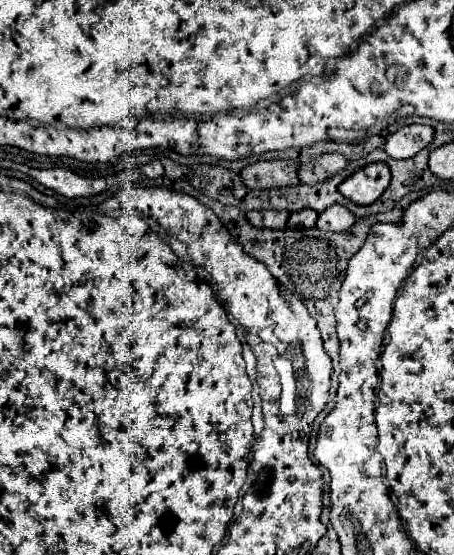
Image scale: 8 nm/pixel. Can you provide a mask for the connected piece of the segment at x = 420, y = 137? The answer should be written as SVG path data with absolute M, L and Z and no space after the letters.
M428 125L400 127L396 133L392 133L386 139L384 151L392 159L410 159L416 153L420 153L432 141L432 137L434 137L434 131Z

